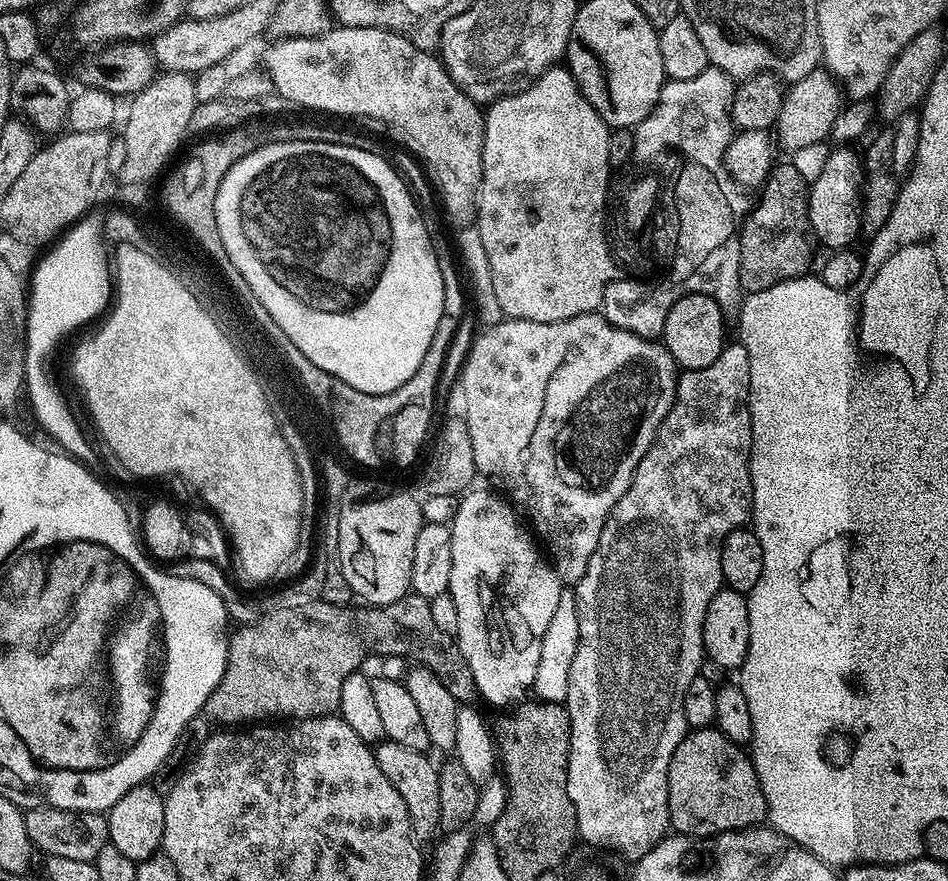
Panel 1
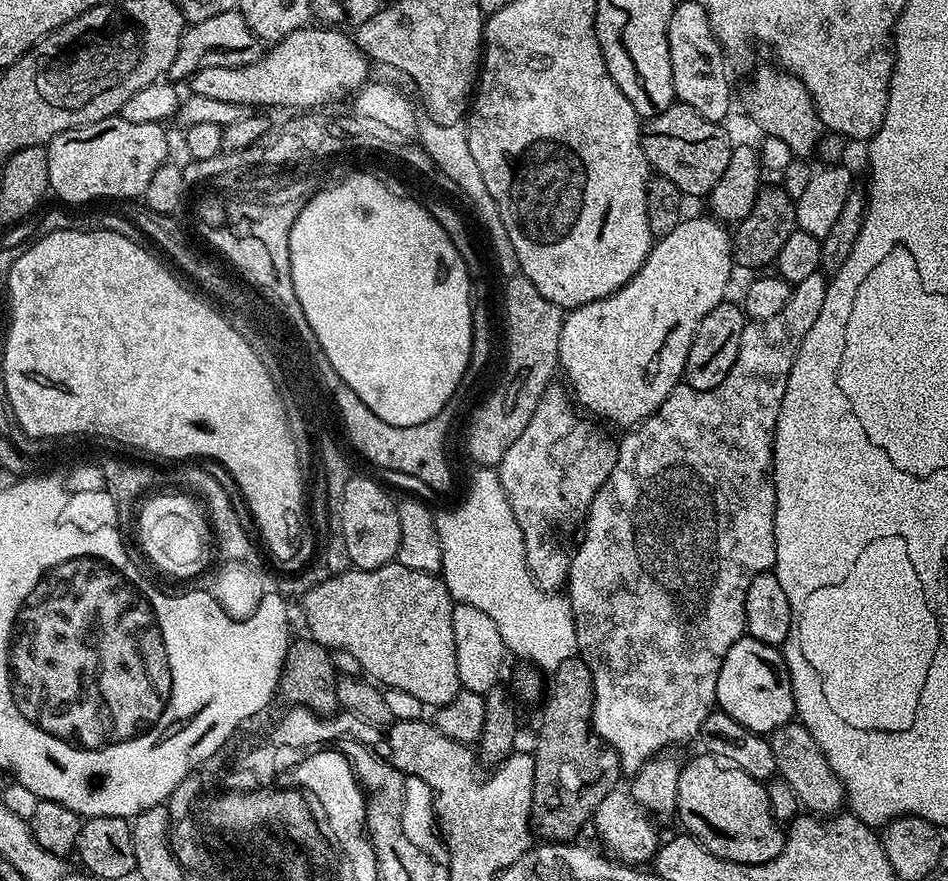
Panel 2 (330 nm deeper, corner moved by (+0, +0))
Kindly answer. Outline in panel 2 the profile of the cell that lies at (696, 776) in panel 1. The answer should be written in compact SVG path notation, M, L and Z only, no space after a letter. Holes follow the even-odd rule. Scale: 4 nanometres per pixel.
M699 754L692 761L685 763L680 770L678 778L678 798L676 799L676 816L678 820L684 823L683 831L696 839L707 852L713 852L715 856L721 856L724 860L730 862L738 862L739 864L761 864L762 862L770 862L774 858L778 858L778 854L784 848L785 829L774 818L772 807L770 806L770 798L768 797L767 787L761 781L750 778L750 774L746 774L741 768L734 768L727 762L721 762L711 754Z

